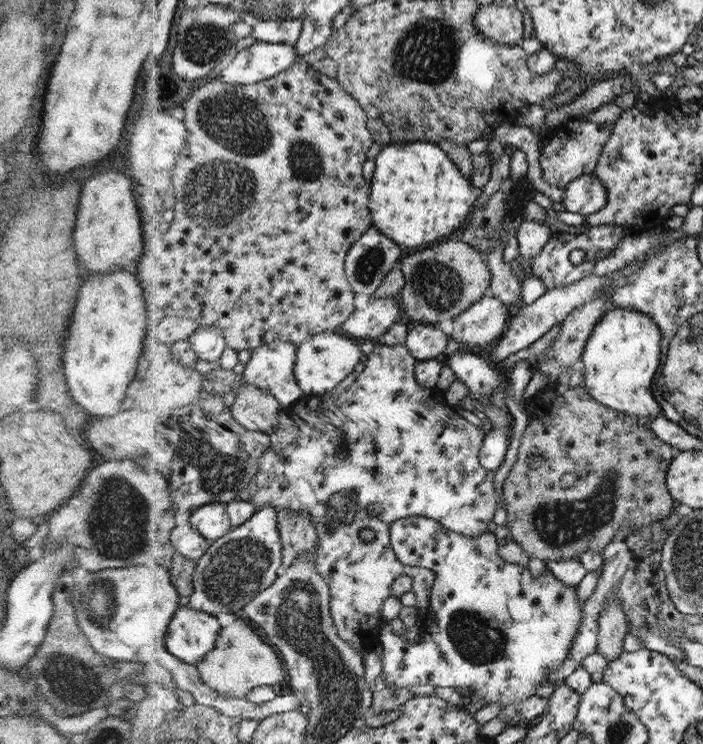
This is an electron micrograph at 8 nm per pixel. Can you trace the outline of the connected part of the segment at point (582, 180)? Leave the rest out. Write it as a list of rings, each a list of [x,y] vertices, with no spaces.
[[[594,174],[579,176],[578,179],[574,179],[571,183],[568,183],[563,190],[562,204],[568,212],[579,212],[585,217],[588,217],[600,209],[605,208],[607,205],[607,187]]]

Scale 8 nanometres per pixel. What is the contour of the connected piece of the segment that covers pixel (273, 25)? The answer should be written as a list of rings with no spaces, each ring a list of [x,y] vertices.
[[[270,19],[253,22],[254,36],[260,43],[298,44],[304,30],[303,19]]]

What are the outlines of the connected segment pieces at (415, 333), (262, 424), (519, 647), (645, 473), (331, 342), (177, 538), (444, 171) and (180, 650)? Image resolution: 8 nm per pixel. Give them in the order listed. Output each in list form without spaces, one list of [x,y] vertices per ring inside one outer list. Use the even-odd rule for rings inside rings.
[[[411,324],[407,333],[404,345],[419,361],[438,358],[452,346],[450,337],[432,324]]]
[[[241,381],[232,407],[234,418],[246,428],[270,435],[280,424],[279,397],[247,381]]]
[[[415,516],[397,520],[393,524],[392,534],[399,560],[404,565],[430,569],[436,578],[427,612],[432,624],[428,632],[421,632],[419,642],[410,644],[410,641],[399,637],[388,623],[382,630],[379,638],[384,648],[383,673],[387,687],[411,691],[423,686],[454,687],[461,692],[467,688],[471,690],[470,694],[480,694],[486,705],[495,701],[503,704],[499,717],[510,727],[517,726],[523,719],[519,704],[536,695],[536,690],[547,682],[548,673],[564,664],[575,636],[579,634],[583,610],[576,598],[578,586],[568,586],[551,573],[532,578],[528,567],[508,562],[500,556],[493,529],[480,537],[466,537],[452,532],[438,520]]]
[[[559,381],[554,385],[550,385],[536,395],[528,398],[530,407],[530,422],[526,427],[524,435],[521,437],[520,447],[518,449],[517,459],[512,465],[510,473],[504,480],[503,497],[507,512],[507,528],[509,529],[509,539],[516,542],[527,554],[529,558],[538,558],[544,562],[554,560],[558,562],[560,559],[576,559],[581,560],[584,552],[592,550],[598,554],[602,554],[608,548],[624,527],[627,529],[636,529],[643,532],[644,528],[654,522],[662,521],[671,515],[674,511],[674,497],[671,496],[667,488],[667,470],[672,459],[672,447],[666,441],[660,440],[650,428],[646,427],[638,421],[636,416],[626,415],[618,412],[613,408],[608,408],[600,404],[595,398],[591,397],[584,386],[569,387],[563,381]],[[564,474],[574,474],[576,481],[571,488],[562,487],[560,478]]]
[[[329,331],[322,335],[312,337],[299,346],[299,358],[295,371],[300,386],[306,395],[324,395],[334,388],[338,388],[352,373],[361,369],[362,358],[367,358],[362,353],[362,344],[356,338],[350,338],[343,331]]]
[[[185,520],[175,528],[172,533],[172,541],[181,555],[194,559],[197,563],[214,544],[213,541],[204,537],[196,527]]]
[[[412,141],[406,143],[388,144],[377,156],[377,171],[370,182],[372,187],[371,211],[374,216],[375,226],[384,234],[391,236],[396,244],[408,248],[417,248],[428,242],[436,242],[448,234],[452,234],[472,209],[472,204],[482,188],[472,188],[461,170],[436,143],[428,141]]]
[[[185,602],[180,610],[176,612],[172,628],[168,631],[167,645],[170,651],[184,662],[197,665],[206,660],[209,652],[215,650],[222,631],[222,624],[220,624],[218,617],[213,616],[211,613],[194,609]]]

